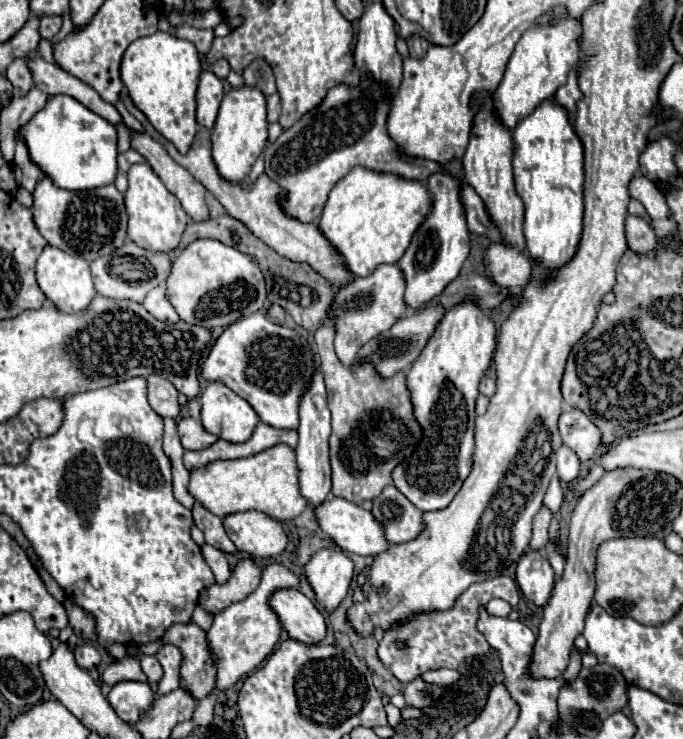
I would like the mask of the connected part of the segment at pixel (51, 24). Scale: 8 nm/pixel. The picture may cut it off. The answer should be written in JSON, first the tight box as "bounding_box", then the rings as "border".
{"bounding_box":[39,16,61,38],"border":[[[43,16],[39,22],[39,34],[41,38],[53,38],[61,28],[61,16]]]}

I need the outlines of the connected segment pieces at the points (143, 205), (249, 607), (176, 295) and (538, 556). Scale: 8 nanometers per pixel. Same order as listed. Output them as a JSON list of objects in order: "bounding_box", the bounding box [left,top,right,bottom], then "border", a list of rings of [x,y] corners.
[{"bounding_box":[125,164,189,254],"border":[[[133,164],[127,172],[127,180],[129,180],[129,188],[125,192],[125,208],[129,216],[127,238],[133,240],[139,248],[171,254],[181,242],[181,234],[189,222],[189,216],[181,208],[179,200],[153,174],[149,164]]]},{"bounding_box":[207,564,299,692],"border":[[[269,564],[263,568],[261,584],[257,586],[255,592],[251,592],[243,602],[231,604],[229,608],[225,608],[213,618],[213,624],[207,630],[207,644],[213,656],[213,664],[217,668],[215,686],[221,692],[235,686],[239,678],[257,670],[259,664],[273,652],[273,648],[279,642],[281,624],[277,620],[277,614],[269,608],[267,596],[277,588],[297,588],[297,586],[299,586],[299,578],[293,572],[289,572],[281,564]]]},{"bounding_box":[165,240,267,328],"border":[[[195,240],[173,258],[171,274],[165,280],[169,302],[179,318],[187,324],[201,324],[203,328],[227,328],[241,316],[263,308],[267,292],[259,266],[239,250],[217,240]]]},{"bounding_box":[515,550,555,606],"border":[[[527,550],[517,562],[515,578],[521,592],[537,606],[543,606],[549,600],[553,592],[555,572],[541,552]]]}]

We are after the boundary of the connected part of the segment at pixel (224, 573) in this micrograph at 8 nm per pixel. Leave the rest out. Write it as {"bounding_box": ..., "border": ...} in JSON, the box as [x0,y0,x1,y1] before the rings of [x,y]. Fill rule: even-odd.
{"bounding_box":[201,544,231,584],"border":[[[203,544],[203,546],[201,546],[201,552],[203,552],[205,562],[209,564],[209,568],[211,568],[213,574],[215,574],[215,582],[217,582],[217,584],[223,584],[223,582],[231,576],[231,568],[229,568],[229,564],[227,564],[225,554],[223,554],[219,548],[213,548],[211,544]]]}

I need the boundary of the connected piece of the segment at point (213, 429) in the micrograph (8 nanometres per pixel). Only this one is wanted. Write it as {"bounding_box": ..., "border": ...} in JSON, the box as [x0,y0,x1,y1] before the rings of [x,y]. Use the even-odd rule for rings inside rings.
{"bounding_box":[201,382,259,444],"border":[[[211,382],[201,394],[203,428],[227,442],[241,444],[251,438],[259,416],[233,390],[221,382]]]}

